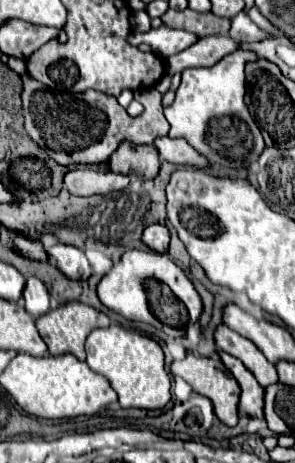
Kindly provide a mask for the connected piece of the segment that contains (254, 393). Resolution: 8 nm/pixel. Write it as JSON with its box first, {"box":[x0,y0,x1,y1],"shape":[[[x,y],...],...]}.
{"box":[220,352,264,418],"shape":[[[220,352],[220,358],[222,358],[224,366],[234,374],[234,378],[238,380],[238,384],[242,388],[238,412],[244,412],[252,418],[262,418],[264,416],[264,412],[262,412],[262,408],[264,408],[264,388],[256,382],[256,378],[252,378],[252,372],[246,370],[246,366],[238,358],[234,358],[226,352]]]}

